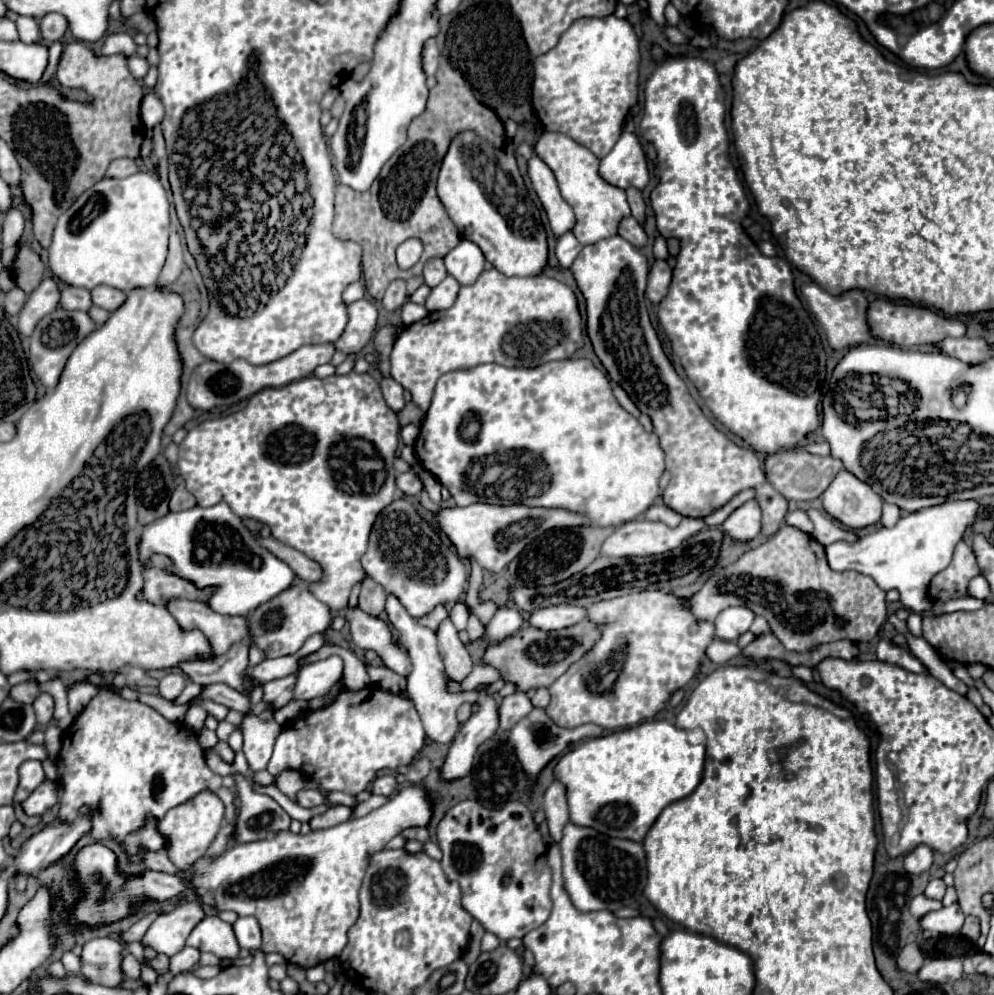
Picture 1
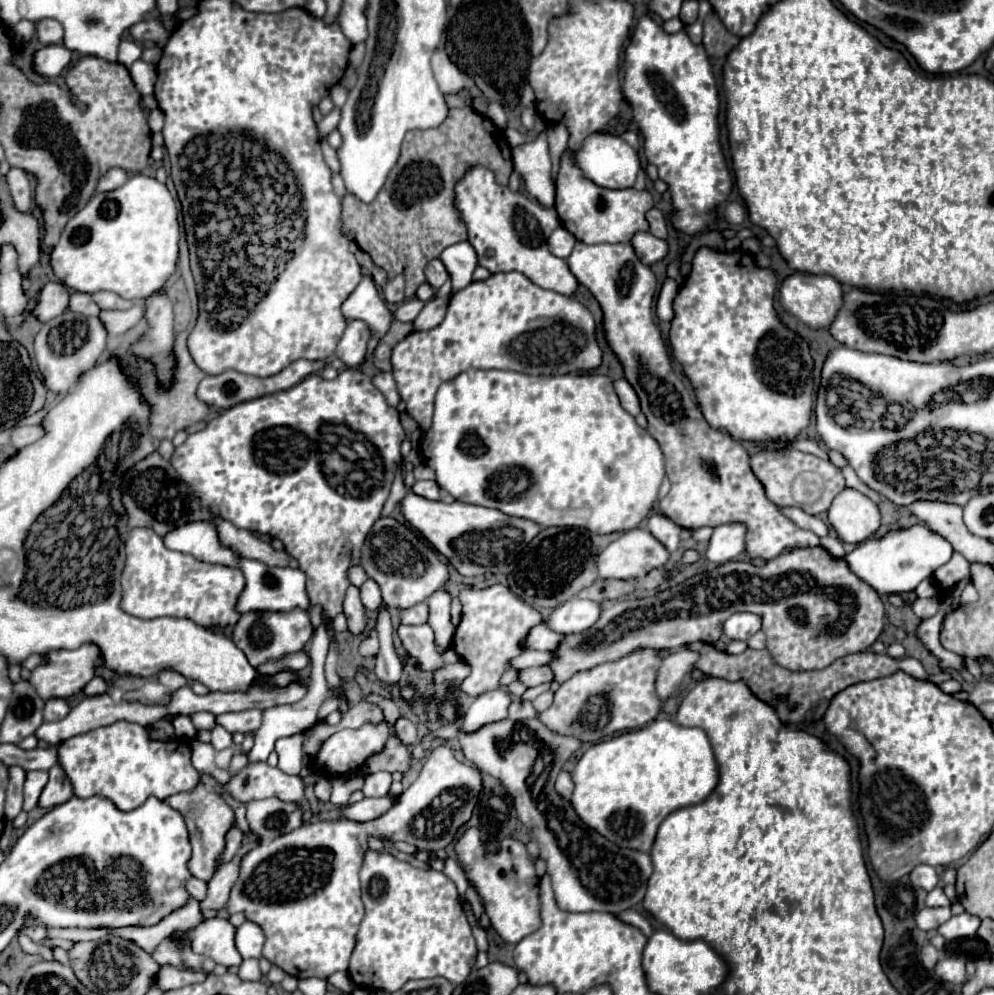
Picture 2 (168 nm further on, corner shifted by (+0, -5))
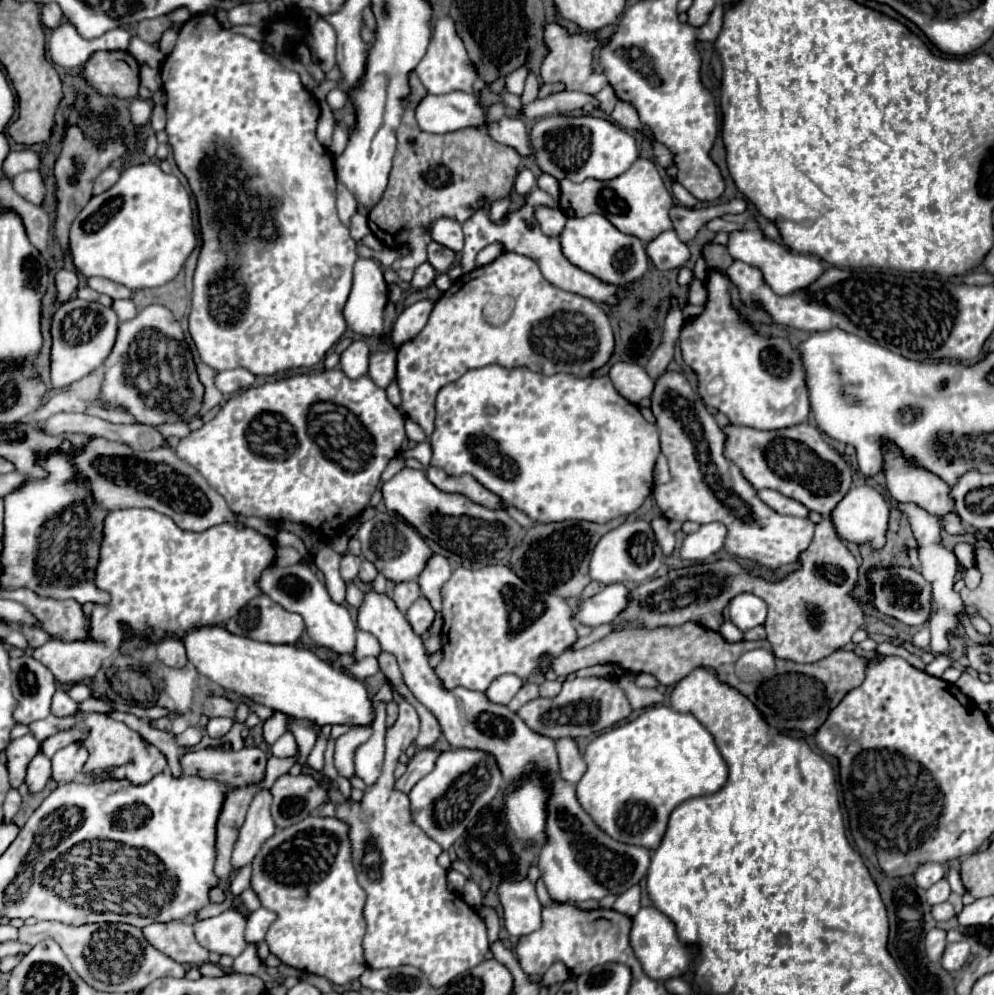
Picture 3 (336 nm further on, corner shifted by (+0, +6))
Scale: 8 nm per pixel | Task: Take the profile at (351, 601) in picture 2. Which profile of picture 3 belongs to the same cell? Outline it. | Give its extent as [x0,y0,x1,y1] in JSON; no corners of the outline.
[341,553,363,583]

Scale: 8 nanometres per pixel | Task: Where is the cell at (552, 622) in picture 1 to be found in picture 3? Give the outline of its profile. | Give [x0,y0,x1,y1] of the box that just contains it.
[577,583,629,627]

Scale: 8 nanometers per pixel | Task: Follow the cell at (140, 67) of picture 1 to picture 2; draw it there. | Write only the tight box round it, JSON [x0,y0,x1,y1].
[129,60,157,96]

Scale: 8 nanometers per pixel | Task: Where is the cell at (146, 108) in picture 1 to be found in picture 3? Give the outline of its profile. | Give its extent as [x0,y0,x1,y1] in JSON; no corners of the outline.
[151,107,165,131]

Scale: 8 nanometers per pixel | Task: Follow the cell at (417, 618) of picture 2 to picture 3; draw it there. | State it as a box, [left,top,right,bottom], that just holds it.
[393,581,421,611]

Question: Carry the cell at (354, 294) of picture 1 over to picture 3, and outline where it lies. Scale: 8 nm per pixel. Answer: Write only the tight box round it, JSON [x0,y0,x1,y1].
[345,259,387,335]

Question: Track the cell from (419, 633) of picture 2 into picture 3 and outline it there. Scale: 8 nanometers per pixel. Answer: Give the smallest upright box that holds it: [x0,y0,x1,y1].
[405,595,435,635]

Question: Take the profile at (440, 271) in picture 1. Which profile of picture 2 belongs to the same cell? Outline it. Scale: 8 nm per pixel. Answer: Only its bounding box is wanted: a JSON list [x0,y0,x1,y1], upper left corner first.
[425,260,449,290]

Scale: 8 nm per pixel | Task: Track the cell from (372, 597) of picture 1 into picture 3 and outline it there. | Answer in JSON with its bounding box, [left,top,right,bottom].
[359,561,377,583]

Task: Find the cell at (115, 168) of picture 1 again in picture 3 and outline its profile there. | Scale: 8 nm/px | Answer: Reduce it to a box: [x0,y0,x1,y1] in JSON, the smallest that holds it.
[93,167,119,195]

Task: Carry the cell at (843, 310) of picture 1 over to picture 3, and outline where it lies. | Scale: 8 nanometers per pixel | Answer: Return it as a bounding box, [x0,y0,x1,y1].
[727,219,825,295]

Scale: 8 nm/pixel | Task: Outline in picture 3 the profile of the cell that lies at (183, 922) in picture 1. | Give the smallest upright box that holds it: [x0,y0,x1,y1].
[233,789,277,869]

